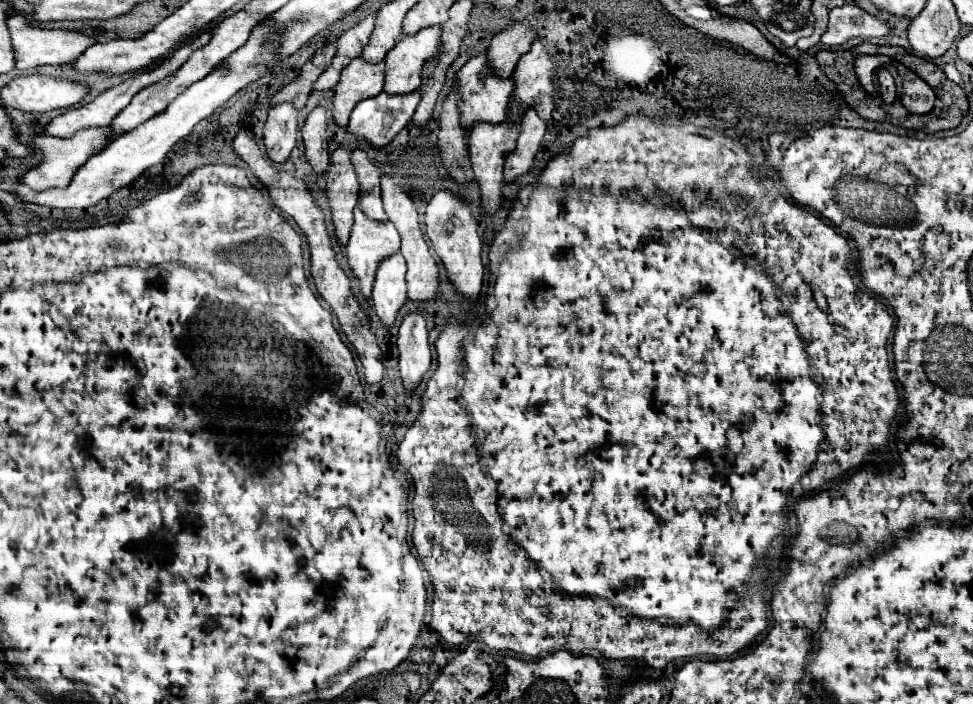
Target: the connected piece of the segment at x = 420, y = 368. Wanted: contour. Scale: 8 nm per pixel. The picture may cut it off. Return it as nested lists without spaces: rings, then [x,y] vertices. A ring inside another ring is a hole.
[[[407,313],[397,333],[399,369],[407,391],[413,391],[431,365],[427,323],[421,313]]]

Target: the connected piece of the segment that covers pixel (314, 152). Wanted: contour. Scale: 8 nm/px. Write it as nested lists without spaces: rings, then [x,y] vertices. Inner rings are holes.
[[[315,107],[301,129],[303,143],[305,143],[305,157],[313,165],[315,173],[321,175],[329,165],[329,153],[327,153],[327,111],[325,107]]]

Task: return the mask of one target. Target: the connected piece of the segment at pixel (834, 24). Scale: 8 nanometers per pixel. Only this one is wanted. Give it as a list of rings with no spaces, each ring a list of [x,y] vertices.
[[[845,3],[829,11],[829,27],[821,37],[821,43],[827,47],[839,47],[853,37],[883,37],[889,33],[889,27],[865,13],[863,9]]]

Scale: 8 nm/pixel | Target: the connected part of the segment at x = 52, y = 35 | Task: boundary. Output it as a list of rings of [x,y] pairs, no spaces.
[[[11,15],[7,19],[7,27],[11,33],[11,47],[15,57],[15,71],[17,73],[31,73],[33,69],[41,65],[57,65],[57,63],[71,63],[75,61],[93,41],[81,33],[69,33],[69,31],[49,31],[39,29],[31,23],[29,17],[23,15]]]

